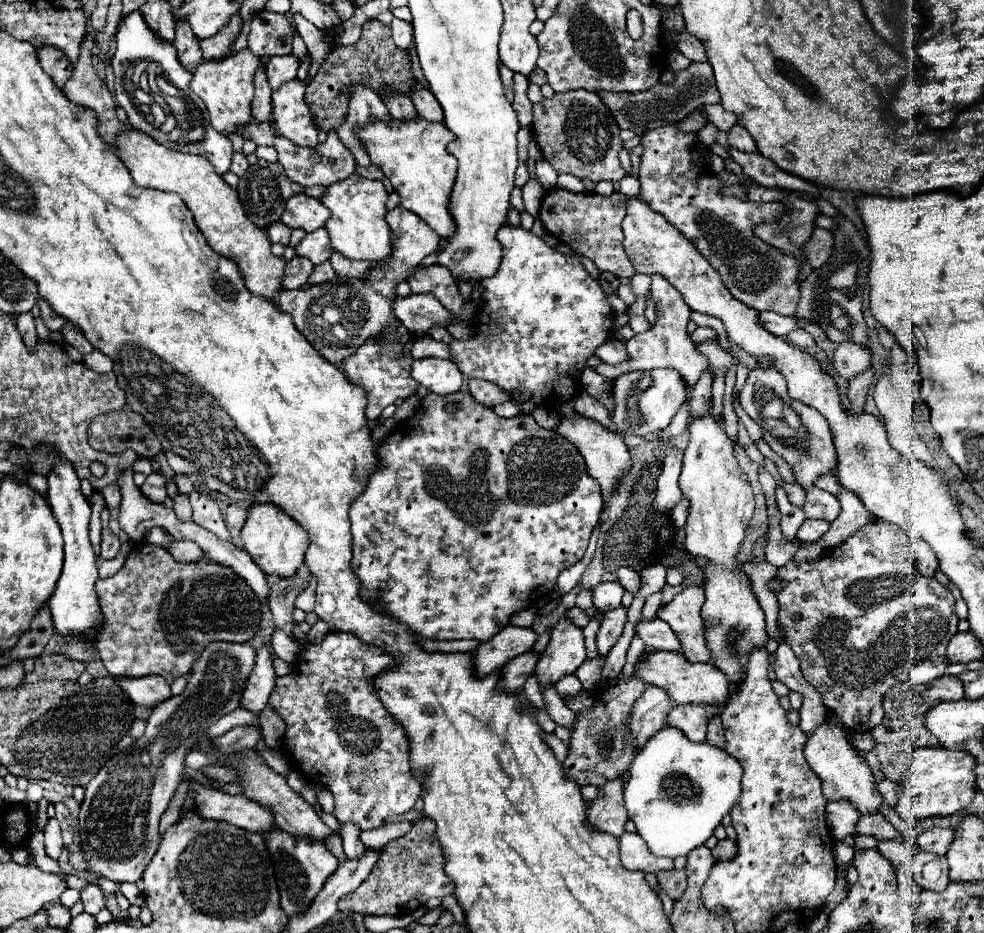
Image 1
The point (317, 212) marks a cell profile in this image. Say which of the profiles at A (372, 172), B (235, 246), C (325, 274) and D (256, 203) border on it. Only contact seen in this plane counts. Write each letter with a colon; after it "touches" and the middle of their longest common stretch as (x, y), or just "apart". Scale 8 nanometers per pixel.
A: apart
B: apart
C: apart
D: touches (286, 203)

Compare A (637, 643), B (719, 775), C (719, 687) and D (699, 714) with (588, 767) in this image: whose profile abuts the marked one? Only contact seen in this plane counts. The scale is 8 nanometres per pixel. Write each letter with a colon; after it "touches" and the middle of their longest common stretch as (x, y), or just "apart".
A: touches (627, 678)
B: touches (631, 762)
C: touches (640, 678)
D: apart

